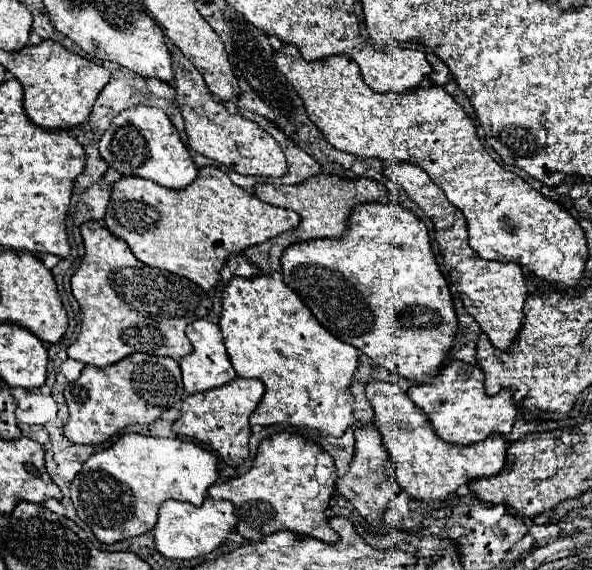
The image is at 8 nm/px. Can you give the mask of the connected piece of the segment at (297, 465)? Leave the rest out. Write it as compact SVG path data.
M280 432L278 436L260 442L252 468L246 474L230 478L224 484L212 484L208 488L208 496L212 496L214 500L230 500L234 504L234 514L238 518L236 532L244 538L264 538L278 530L292 530L298 536L310 536L332 544L338 540L338 534L328 526L324 510L328 508L326 502L330 502L334 494L334 484L336 484L336 466L326 450L322 450L320 446L298 434Z

